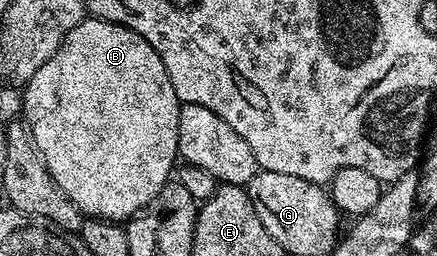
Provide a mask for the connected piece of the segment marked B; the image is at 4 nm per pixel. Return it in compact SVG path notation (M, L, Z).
M86 19L78 23L78 27L74 27L74 31L66 35L58 51L54 51L54 55L50 55L50 59L46 59L46 63L42 63L38 71L34 71L27 85L23 86L22 93L24 93L22 120L32 133L33 143L38 147L54 183L58 183L66 199L70 199L70 203L74 203L74 207L78 207L85 218L127 222L137 213L147 209L149 203L158 195L158 191L162 191L162 187L167 185L173 176L178 165L178 115L182 103L174 91L174 83L170 83L170 75L166 75L166 67L162 67L162 59L158 59L158 51L154 51L154 47L150 47L150 43L142 39L142 35L109 21Z

